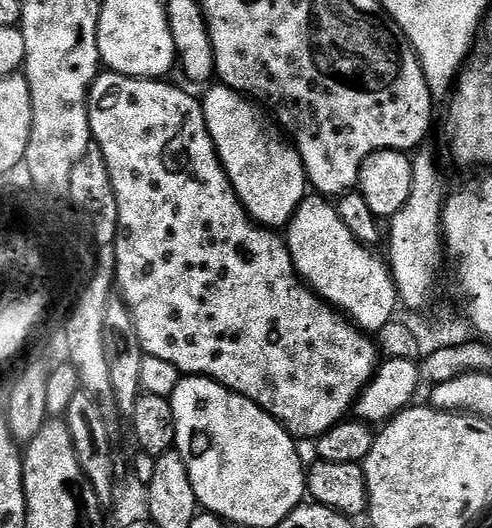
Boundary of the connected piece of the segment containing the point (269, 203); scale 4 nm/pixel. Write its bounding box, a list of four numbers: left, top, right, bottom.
[201,86,309,229]

